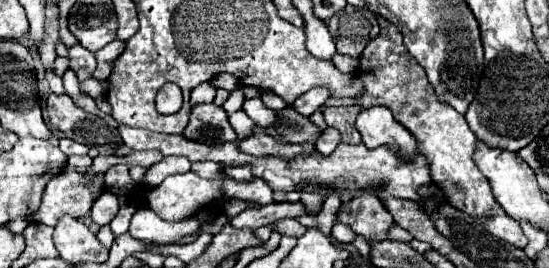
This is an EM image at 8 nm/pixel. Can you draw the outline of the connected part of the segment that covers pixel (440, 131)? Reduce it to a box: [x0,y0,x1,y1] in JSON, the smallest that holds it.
[325,16,527,248]

